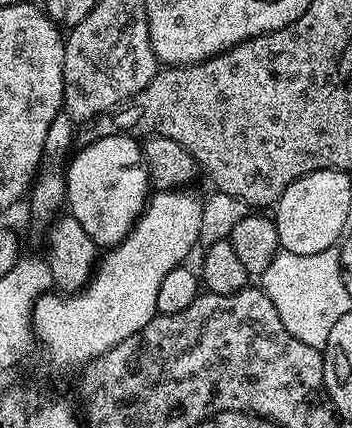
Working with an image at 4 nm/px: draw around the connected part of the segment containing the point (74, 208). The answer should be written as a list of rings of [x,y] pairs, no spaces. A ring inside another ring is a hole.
[[[128,135],[105,137],[80,147],[77,152],[70,157],[71,165],[65,168],[66,207],[95,245],[110,250],[128,236],[147,207],[149,179],[140,141]]]

